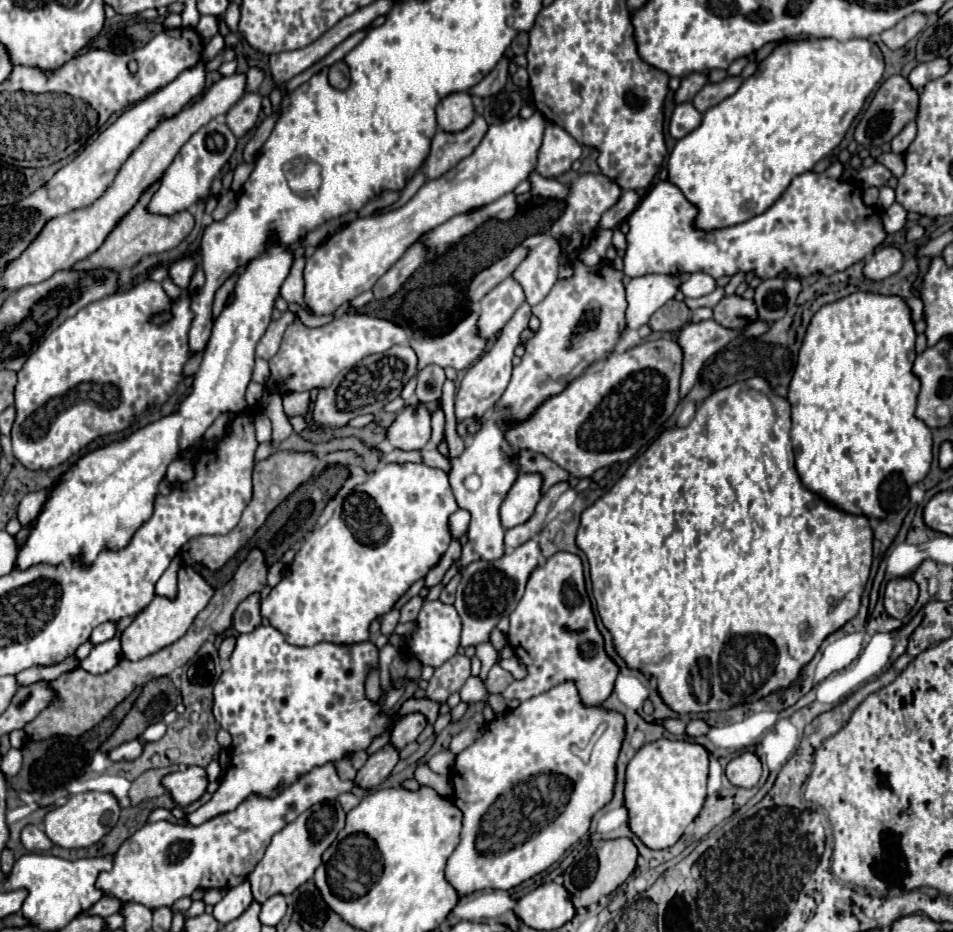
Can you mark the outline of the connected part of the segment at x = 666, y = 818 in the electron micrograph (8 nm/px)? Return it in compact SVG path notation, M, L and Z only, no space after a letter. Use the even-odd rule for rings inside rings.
M656 740L636 752L626 766L624 806L628 810L628 826L650 850L674 846L684 828L698 816L706 800L708 752L686 740Z

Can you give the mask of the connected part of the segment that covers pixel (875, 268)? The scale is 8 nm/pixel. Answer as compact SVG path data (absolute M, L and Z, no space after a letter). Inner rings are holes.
M892 246L878 248L864 264L864 276L880 282L892 274L896 274L902 268L902 252Z

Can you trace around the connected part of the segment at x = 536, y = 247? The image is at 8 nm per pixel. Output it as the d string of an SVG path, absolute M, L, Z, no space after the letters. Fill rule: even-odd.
M536 234L524 240L522 244L528 244L532 252L528 254L528 260L518 266L514 272L516 280L520 280L528 304L536 306L546 298L546 294L552 290L558 278L558 254L560 254L560 244L546 234Z

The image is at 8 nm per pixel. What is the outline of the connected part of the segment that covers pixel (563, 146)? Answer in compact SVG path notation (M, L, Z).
M548 124L544 130L544 142L538 154L536 172L542 176L560 176L570 170L570 164L582 154L580 144L556 124Z

